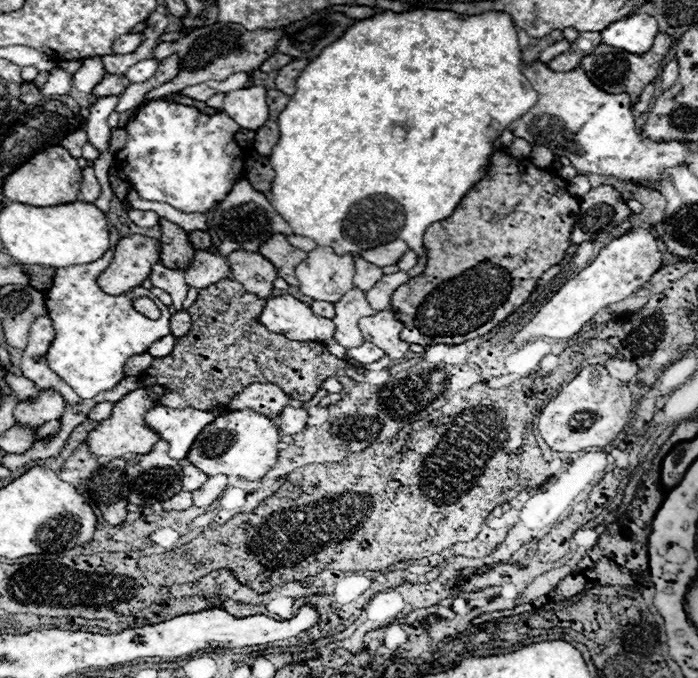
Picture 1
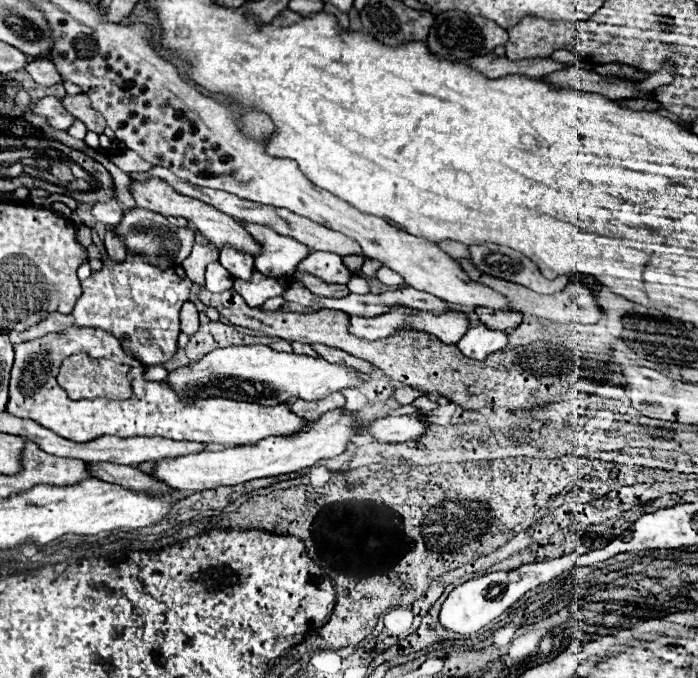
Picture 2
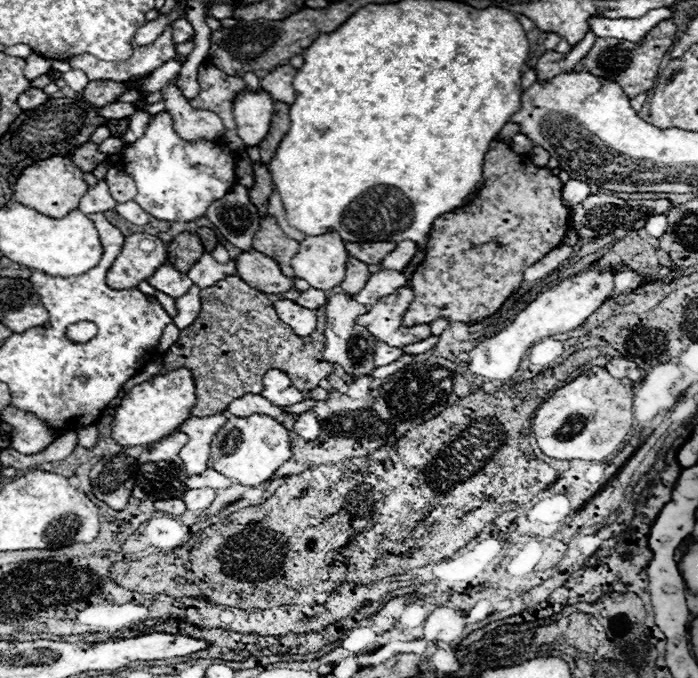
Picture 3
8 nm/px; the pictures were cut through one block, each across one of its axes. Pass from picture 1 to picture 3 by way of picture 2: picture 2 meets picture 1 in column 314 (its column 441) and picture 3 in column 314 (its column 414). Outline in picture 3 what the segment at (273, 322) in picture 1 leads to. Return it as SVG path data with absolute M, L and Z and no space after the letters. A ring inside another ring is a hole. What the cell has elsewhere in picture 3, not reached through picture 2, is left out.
M292 300L274 302L274 310L282 322L286 322L298 336L308 336L316 330L316 314L310 308L298 306Z

